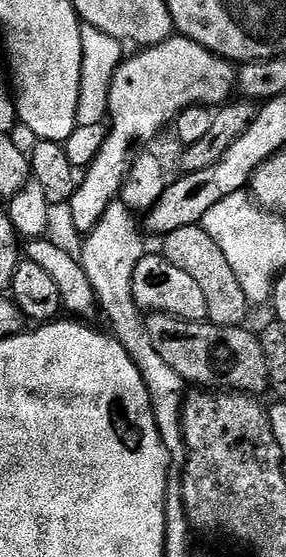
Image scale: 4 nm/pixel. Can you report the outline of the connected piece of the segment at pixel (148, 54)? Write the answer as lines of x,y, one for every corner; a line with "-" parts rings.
180,34
138,52
141,52
138,56
122,59
114,72
110,82
105,141
97,157
84,169
68,202
74,224
81,234
90,233
108,204
118,199
121,183
138,155
137,143
140,140
155,139
161,127
178,115
173,124
178,145
199,142
199,138
211,130
213,121
208,115
205,117
203,109
189,107
192,104
224,105
230,99
229,91
232,93
235,88
235,68
230,61
214,56
194,40
186,40

